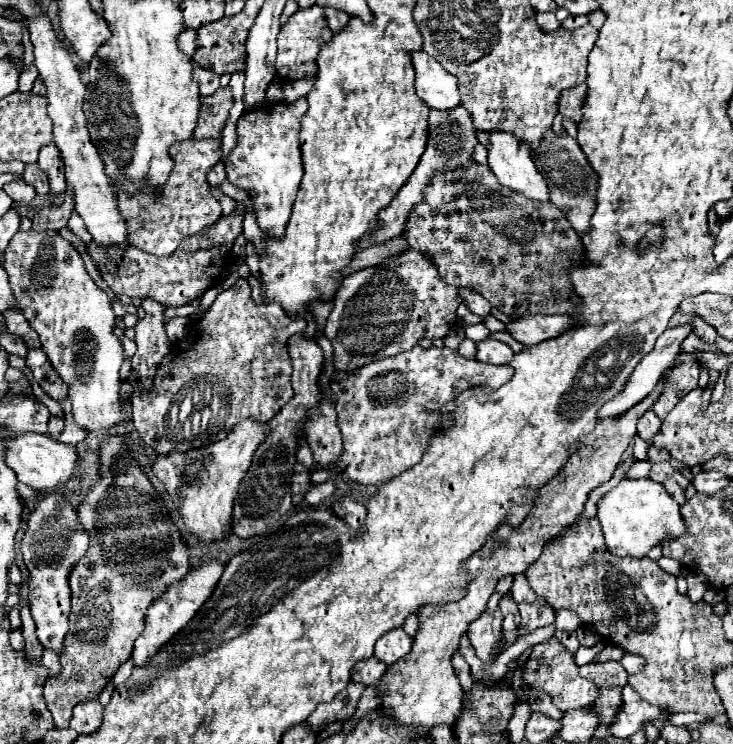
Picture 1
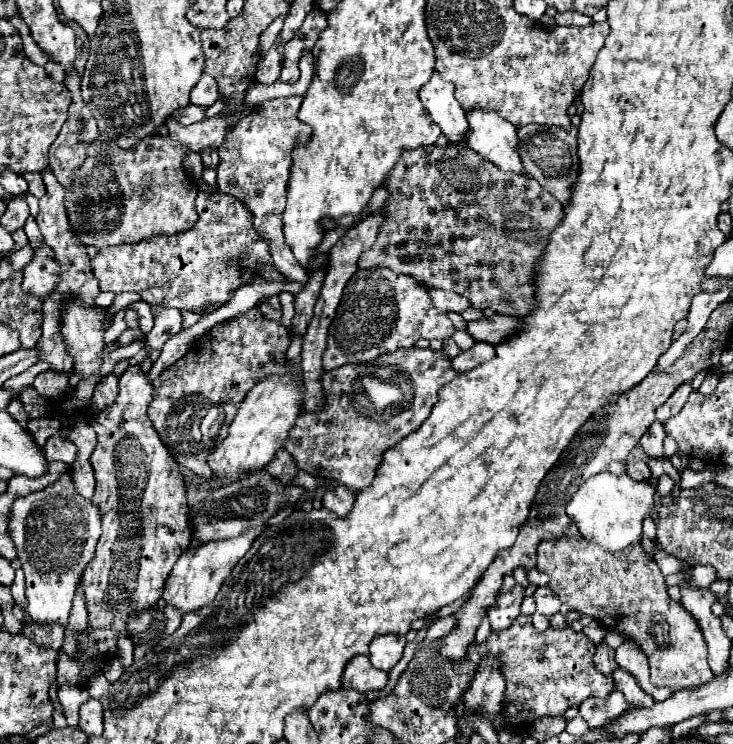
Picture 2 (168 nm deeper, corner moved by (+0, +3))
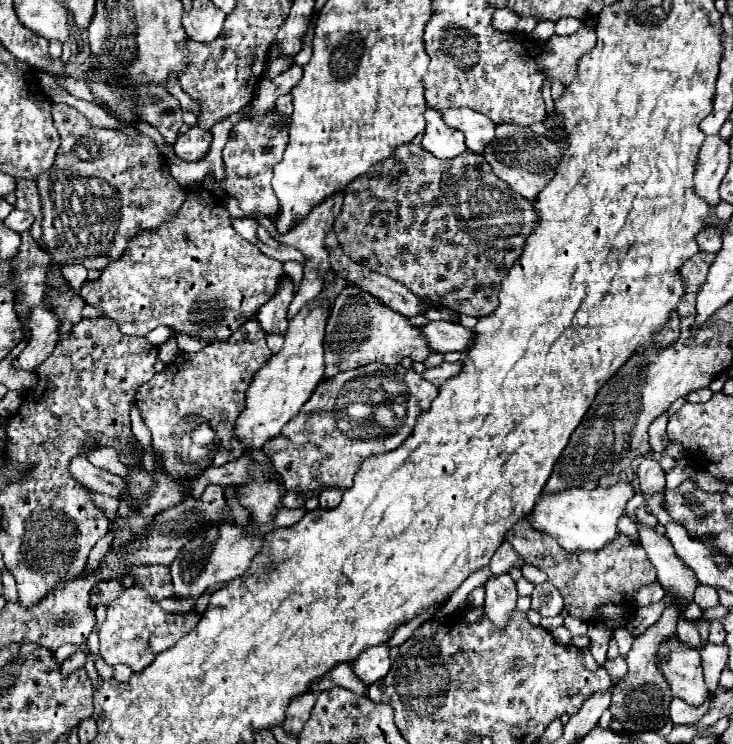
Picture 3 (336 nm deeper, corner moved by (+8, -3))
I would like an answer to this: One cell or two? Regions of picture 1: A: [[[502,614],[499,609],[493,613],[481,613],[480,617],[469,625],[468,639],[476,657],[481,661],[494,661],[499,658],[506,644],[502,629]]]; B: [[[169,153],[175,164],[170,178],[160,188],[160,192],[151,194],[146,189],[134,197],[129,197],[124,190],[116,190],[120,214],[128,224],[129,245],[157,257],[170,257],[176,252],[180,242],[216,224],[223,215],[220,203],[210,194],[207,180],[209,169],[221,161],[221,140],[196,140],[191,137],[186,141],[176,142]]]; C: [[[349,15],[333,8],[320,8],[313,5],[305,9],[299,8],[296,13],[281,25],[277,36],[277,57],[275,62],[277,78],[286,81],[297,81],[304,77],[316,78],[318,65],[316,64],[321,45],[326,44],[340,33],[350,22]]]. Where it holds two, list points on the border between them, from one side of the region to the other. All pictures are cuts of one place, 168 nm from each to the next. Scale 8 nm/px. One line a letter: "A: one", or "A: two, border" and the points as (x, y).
A: one
B: one
C: two, border (325, 8), (323, 11), (325, 20), (335, 33)

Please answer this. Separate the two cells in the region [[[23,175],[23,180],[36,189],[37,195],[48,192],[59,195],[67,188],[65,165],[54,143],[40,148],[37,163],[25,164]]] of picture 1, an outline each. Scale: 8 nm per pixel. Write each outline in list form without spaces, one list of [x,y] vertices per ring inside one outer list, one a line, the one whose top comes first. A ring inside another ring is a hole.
[[[48,143],[44,148],[40,148],[37,164],[49,177],[50,192],[55,195],[65,192],[65,165],[60,150],[54,143]]]
[[[37,163],[25,164],[23,175],[23,180],[36,189],[37,195],[50,192],[49,177],[47,173],[41,171]]]

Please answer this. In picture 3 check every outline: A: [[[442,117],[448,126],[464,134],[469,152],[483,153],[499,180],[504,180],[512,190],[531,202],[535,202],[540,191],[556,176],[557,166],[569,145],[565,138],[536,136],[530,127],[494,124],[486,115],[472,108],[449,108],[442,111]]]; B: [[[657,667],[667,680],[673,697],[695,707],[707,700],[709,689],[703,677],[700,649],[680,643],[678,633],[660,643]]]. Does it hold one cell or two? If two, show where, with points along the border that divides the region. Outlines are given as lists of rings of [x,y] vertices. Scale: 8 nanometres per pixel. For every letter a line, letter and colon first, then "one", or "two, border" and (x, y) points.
A: two, border (496, 124), (494, 135), (483, 149), (483, 153)
B: one

